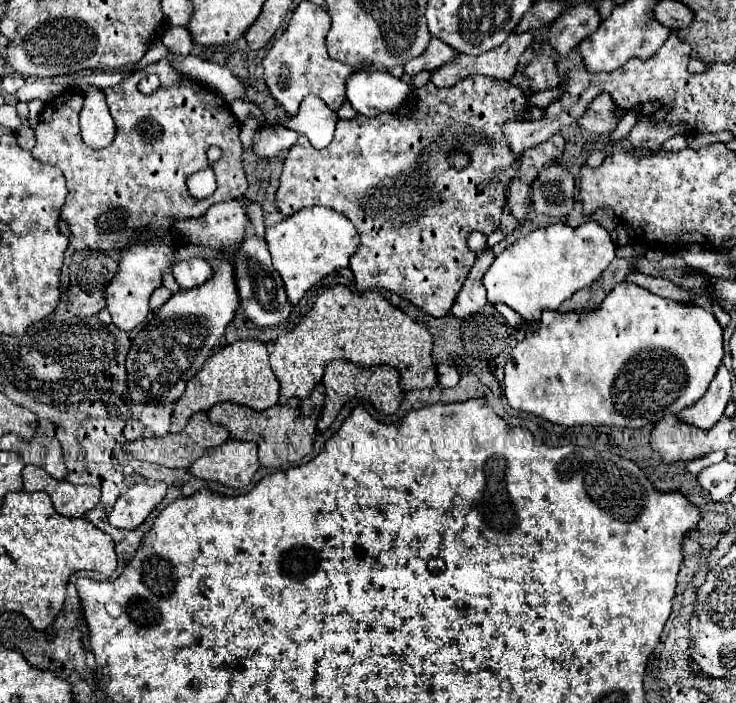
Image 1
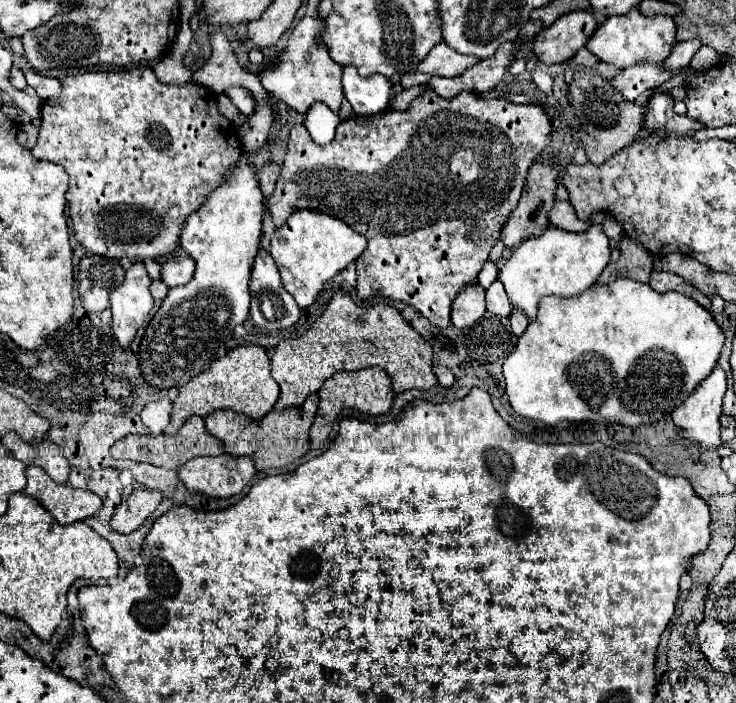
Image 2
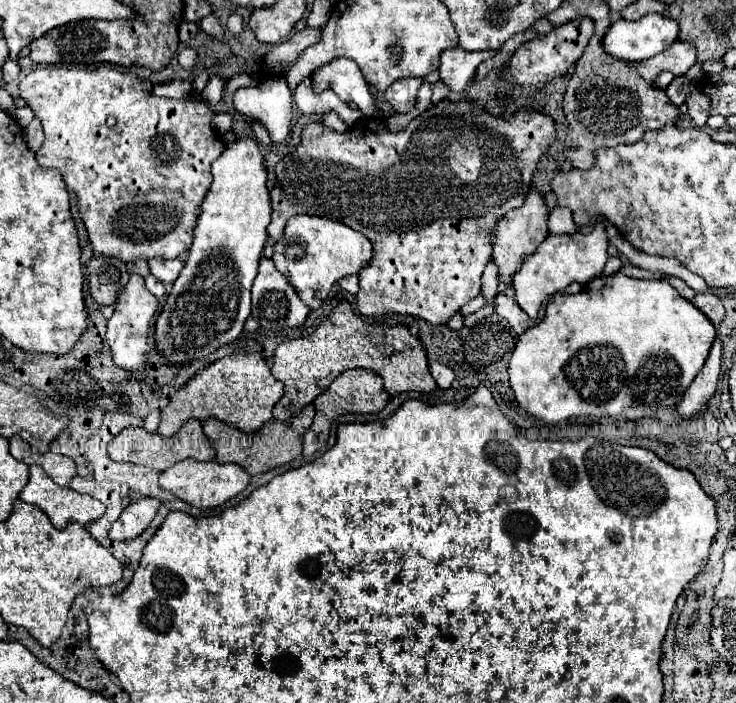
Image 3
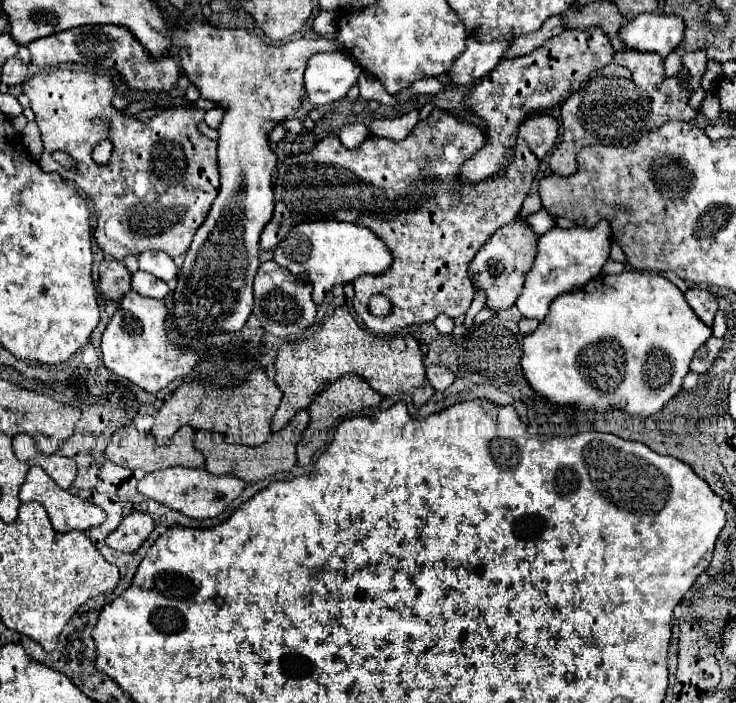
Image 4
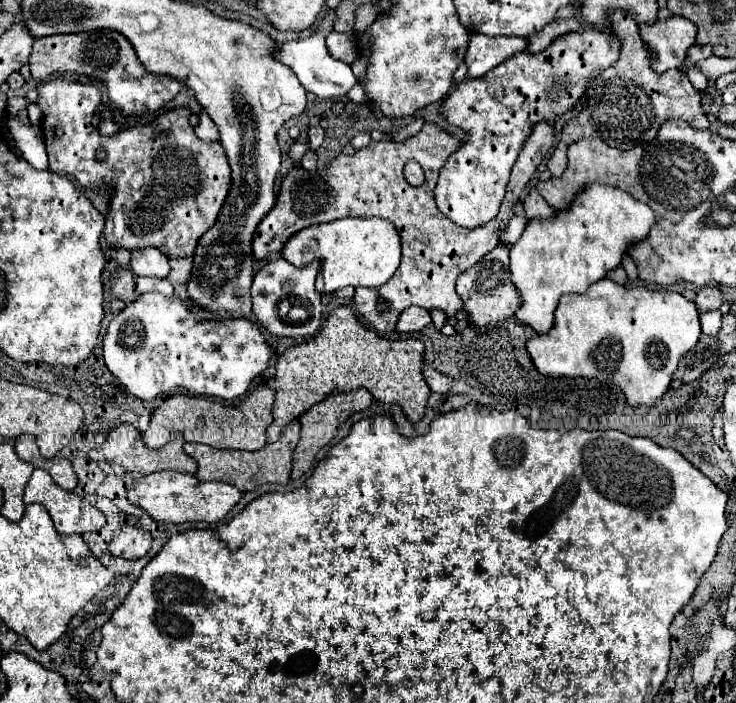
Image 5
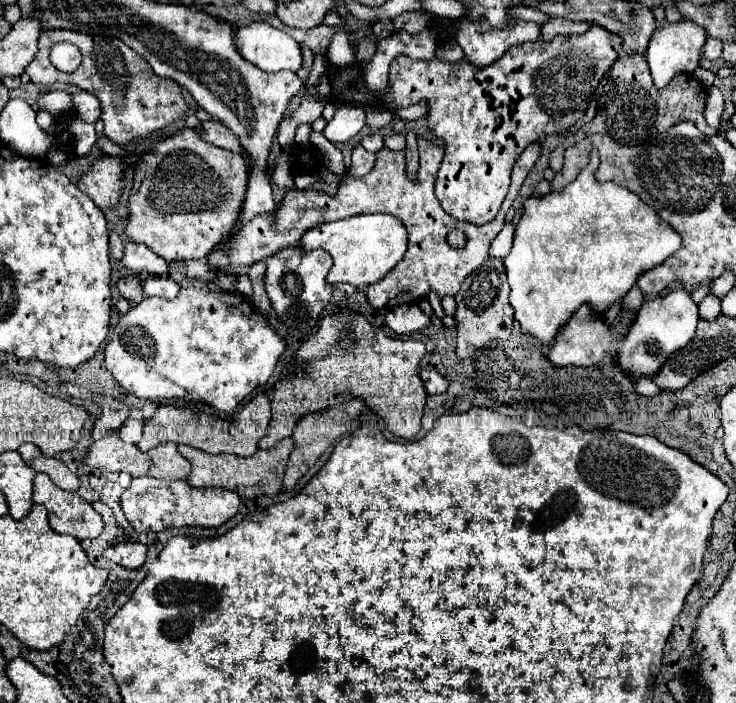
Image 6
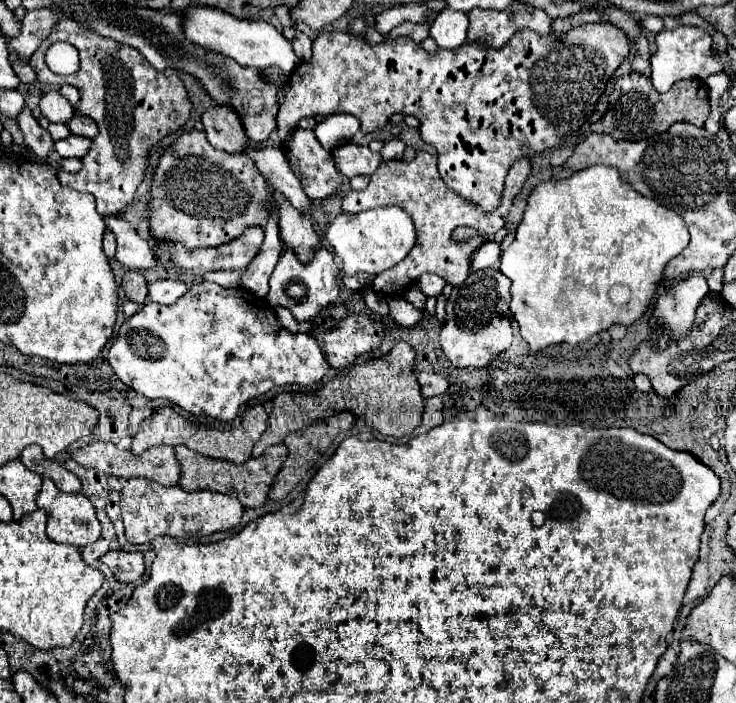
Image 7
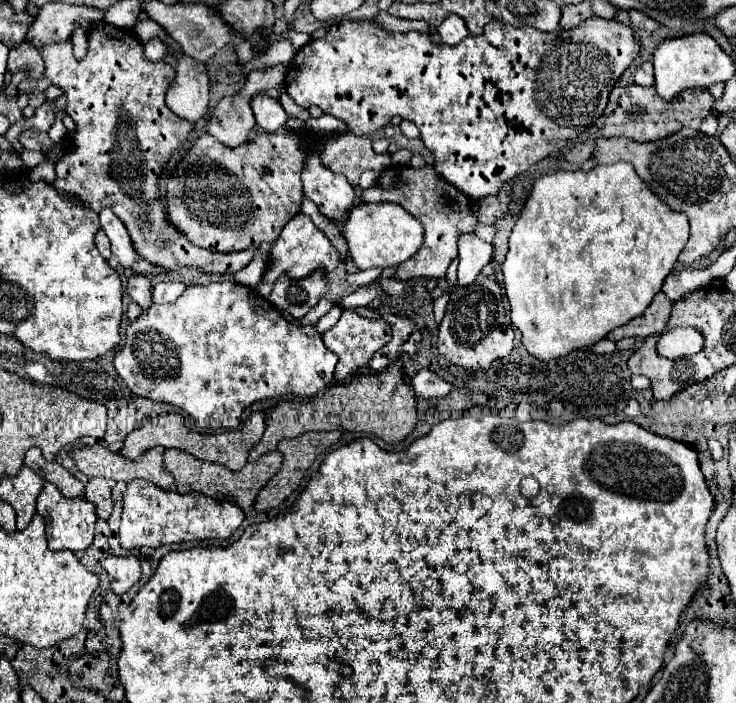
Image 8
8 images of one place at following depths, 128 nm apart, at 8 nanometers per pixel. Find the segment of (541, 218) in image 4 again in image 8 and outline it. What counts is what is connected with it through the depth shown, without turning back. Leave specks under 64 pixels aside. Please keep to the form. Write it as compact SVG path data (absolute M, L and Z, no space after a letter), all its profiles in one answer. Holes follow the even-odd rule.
M464 234L458 242L458 278L456 286L468 286L476 280L480 270L490 262L492 258L492 246L484 240L480 240L476 234Z

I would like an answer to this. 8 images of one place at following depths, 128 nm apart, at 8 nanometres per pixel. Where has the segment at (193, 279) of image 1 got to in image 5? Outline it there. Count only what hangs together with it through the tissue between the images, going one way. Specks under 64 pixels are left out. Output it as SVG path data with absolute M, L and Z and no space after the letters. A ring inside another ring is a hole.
M138 248L132 250L132 260L130 268L136 276L156 276L156 278L166 278L170 272L168 258L156 250L156 248Z

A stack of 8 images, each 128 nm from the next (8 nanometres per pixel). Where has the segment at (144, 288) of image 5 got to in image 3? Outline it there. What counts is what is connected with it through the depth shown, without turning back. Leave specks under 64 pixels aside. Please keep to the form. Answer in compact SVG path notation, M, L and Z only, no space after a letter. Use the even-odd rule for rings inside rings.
M146 274L146 276L144 276L144 284L146 284L146 288L148 288L156 298L162 298L162 296L166 294L164 284L162 284L160 280L156 280L152 274Z

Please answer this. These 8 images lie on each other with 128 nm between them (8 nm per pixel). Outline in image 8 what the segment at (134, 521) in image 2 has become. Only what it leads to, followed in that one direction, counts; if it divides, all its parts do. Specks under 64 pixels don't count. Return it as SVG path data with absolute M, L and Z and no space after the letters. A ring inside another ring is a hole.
M108 556L102 560L102 568L108 572L110 588L114 594L126 594L140 580L140 560L136 556Z

